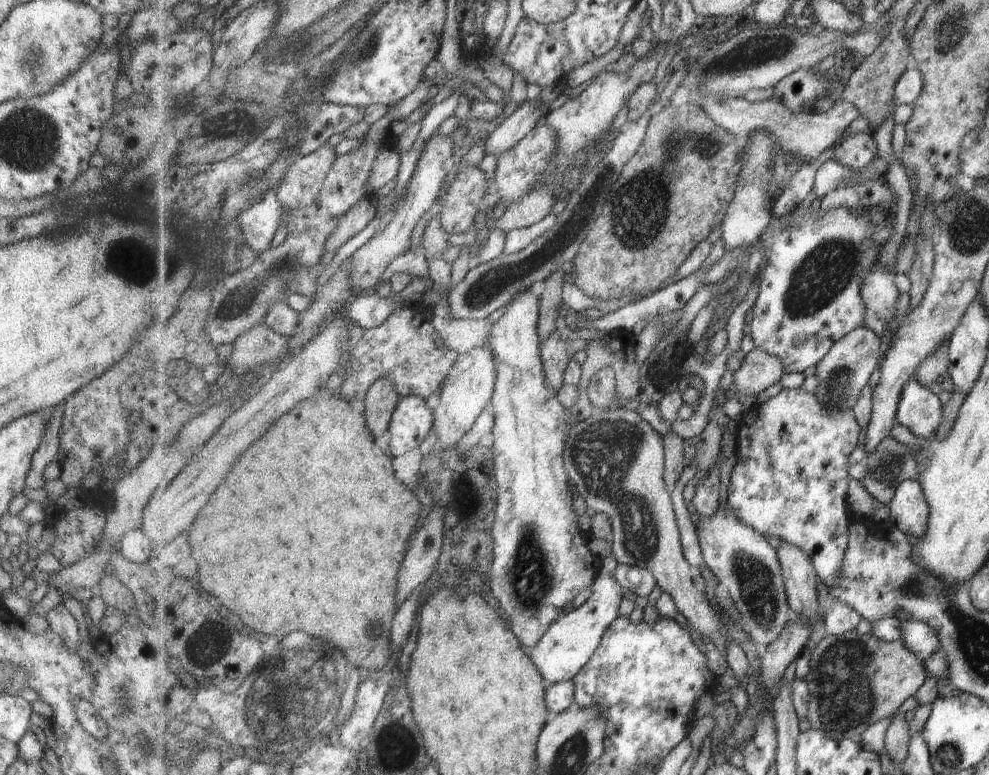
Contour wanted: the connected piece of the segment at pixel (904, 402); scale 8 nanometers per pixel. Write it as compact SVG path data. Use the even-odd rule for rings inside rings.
M913 375L903 387L902 397L898 404L897 424L912 430L917 439L931 438L931 434L941 424L943 406L939 398L928 387L923 386Z

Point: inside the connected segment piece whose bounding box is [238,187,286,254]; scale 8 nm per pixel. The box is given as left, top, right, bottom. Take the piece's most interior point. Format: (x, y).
(260, 221)

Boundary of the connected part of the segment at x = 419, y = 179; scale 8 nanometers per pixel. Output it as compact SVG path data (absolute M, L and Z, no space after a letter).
M449 138L441 140L437 146L433 146L427 154L423 154L421 158L421 172L415 173L410 180L407 194L403 204L397 208L395 216L392 216L387 226L376 234L365 246L362 246L352 256L349 262L350 269L350 288L356 294L362 294L374 291L375 287L379 284L377 280L385 274L387 266L401 254L409 252L411 248L411 234L415 230L415 226L419 224L419 220L423 218L423 214L431 207L437 207L439 196L442 193L443 182L447 174L443 171L443 160L449 158L453 154L453 143Z

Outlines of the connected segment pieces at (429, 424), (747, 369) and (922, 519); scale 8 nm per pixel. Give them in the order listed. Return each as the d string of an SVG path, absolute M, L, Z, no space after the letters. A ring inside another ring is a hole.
M419 395L402 397L391 419L388 453L394 458L417 450L434 428L434 409Z
M755 347L746 355L743 366L733 372L732 390L742 399L755 396L780 382L784 374L784 364L778 356Z
M907 479L899 484L888 508L890 520L905 534L919 539L926 533L929 505L918 480Z

